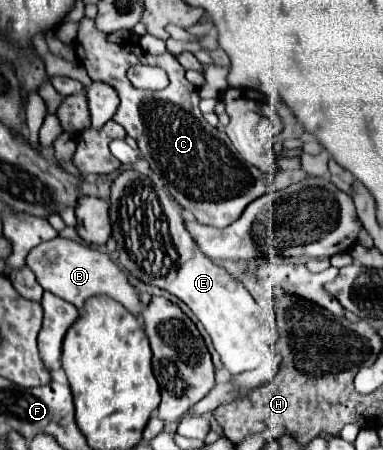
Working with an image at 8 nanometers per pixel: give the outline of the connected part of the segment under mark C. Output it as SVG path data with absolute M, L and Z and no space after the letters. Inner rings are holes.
M84 18L80 22L76 42L82 48L82 62L88 76L92 80L110 84L120 96L120 106L112 120L118 122L126 130L126 134L138 142L142 158L162 178L164 186L170 190L176 202L188 208L198 222L224 228L232 224L244 212L244 208L260 196L260 192L264 194L270 190L282 190L309 177L303 170L296 169L279 171L270 180L254 166L250 166L232 146L226 132L220 132L218 128L210 126L204 120L198 108L200 104L198 88L184 78L184 68L170 52L152 56L148 52L140 52L138 46L138 56L136 56L134 52L130 52L128 46L108 42L106 34L100 32L94 20L90 18ZM136 62L164 68L170 78L170 84L158 92L134 88L126 72ZM256 186L258 194L252 194L256 192Z

